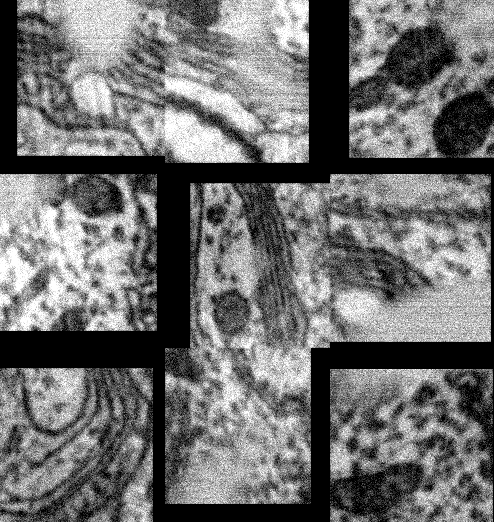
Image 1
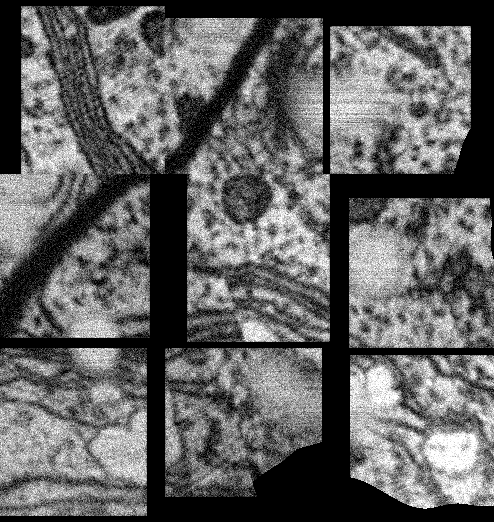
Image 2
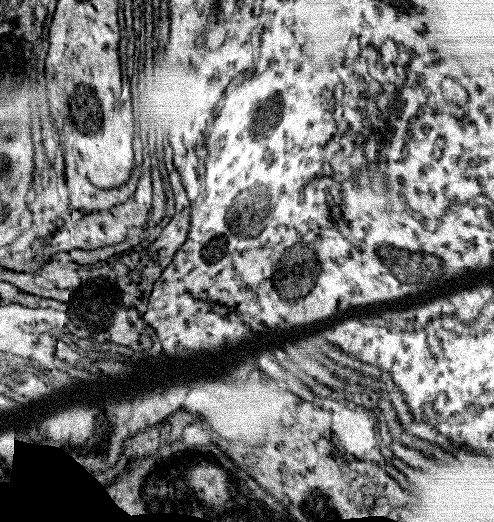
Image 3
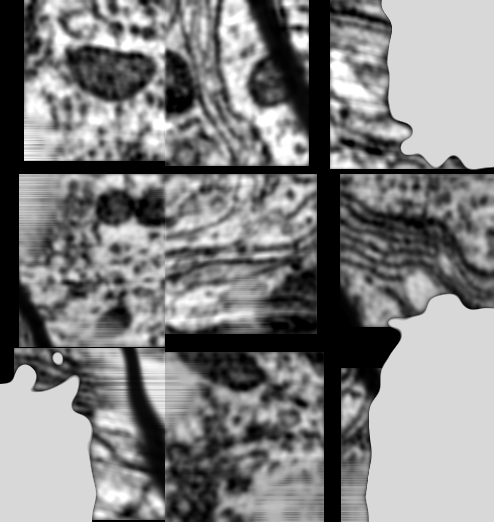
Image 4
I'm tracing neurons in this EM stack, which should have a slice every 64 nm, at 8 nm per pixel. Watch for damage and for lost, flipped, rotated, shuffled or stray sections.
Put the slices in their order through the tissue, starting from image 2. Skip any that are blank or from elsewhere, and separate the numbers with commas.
2, 3, 1, 4

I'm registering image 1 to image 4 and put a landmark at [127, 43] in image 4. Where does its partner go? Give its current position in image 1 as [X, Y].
[383, 463]

